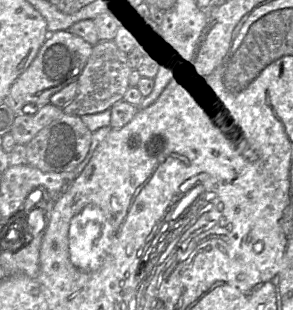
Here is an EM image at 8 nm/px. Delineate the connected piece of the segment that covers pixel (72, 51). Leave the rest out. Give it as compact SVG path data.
M66 31L49 34L31 65L14 81L4 103L16 114L24 108L41 108L50 97L77 82L92 53L92 45L81 37Z

